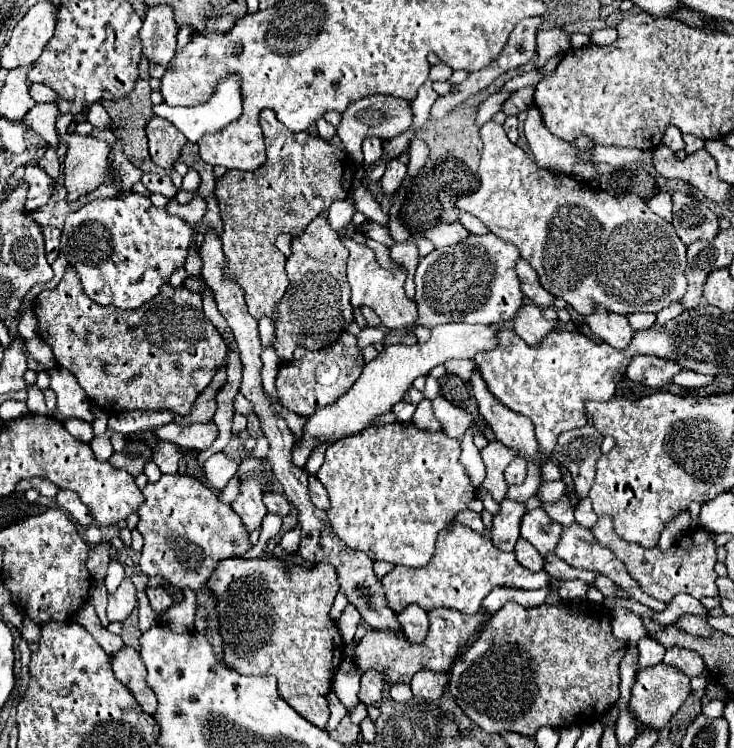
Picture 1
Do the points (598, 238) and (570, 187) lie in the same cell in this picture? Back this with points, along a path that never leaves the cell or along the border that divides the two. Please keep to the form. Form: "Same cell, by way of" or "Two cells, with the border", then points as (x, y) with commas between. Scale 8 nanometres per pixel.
Same cell, by way of (609, 227)

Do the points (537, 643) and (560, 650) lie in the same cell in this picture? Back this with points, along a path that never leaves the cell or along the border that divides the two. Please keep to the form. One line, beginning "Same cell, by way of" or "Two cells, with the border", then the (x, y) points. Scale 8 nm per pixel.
Same cell, by way of (541, 653)

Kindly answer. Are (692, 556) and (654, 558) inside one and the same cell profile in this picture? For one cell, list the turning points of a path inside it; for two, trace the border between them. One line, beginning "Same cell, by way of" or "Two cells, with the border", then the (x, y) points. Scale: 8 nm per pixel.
Same cell, by way of (675, 559)

